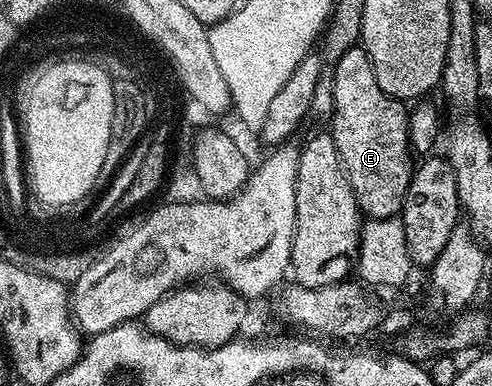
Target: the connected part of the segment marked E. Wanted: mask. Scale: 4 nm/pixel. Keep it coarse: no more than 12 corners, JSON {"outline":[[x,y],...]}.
{"outline":[[364,47],[333,72],[331,134],[362,216],[392,219],[415,170],[409,111]]}

